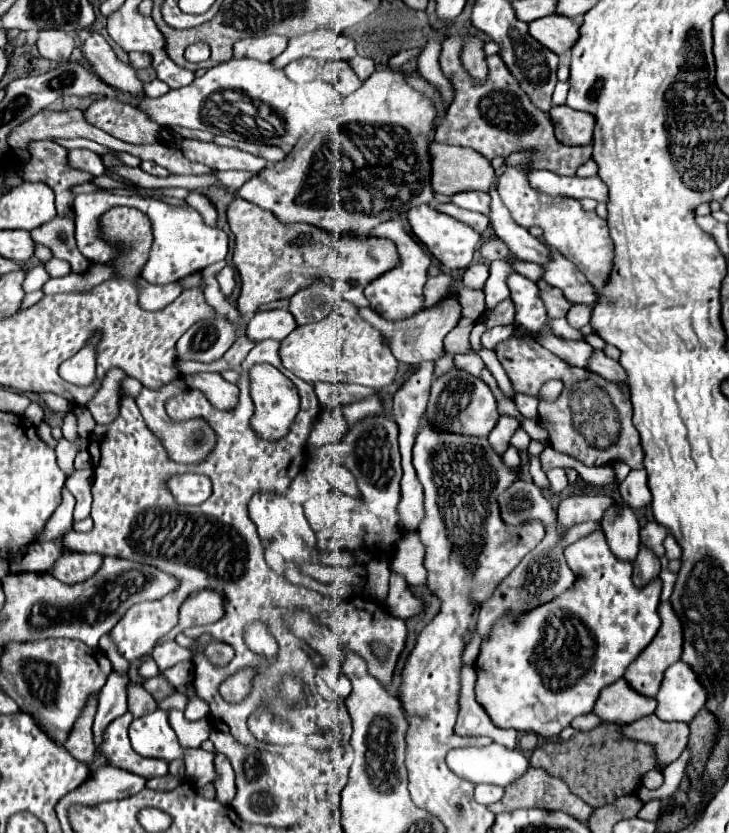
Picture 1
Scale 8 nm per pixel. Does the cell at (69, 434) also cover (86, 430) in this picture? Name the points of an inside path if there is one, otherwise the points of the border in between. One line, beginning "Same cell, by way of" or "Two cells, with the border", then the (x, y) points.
Two cells, with the border (71, 408), (74, 411), (75, 415), (77, 416), (78, 435), (80, 437)

